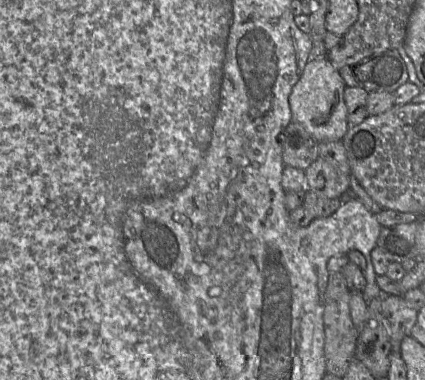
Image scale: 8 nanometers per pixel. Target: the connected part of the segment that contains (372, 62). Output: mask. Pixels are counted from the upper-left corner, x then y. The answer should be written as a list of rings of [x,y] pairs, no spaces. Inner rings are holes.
[[[396,49],[374,55],[354,66],[354,72],[362,86],[369,92],[395,93],[409,81],[406,65]]]

